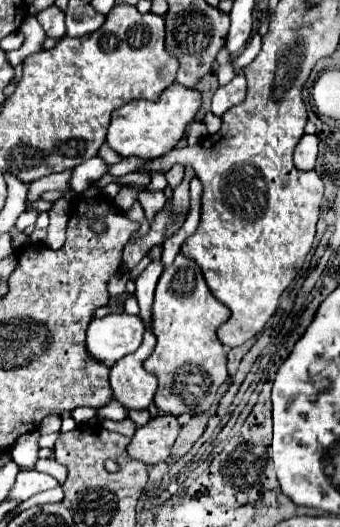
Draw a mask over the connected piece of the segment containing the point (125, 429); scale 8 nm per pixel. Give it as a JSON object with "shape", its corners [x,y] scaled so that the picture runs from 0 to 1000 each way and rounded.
{"shape":[[[365,793],[359,801],[329,801],[329,797],[294,797],[294,808],[324,816],[324,820],[347,820],[347,824],[365,824],[376,831],[394,827],[394,816],[400,816],[400,805],[382,797],[382,793]]]}

